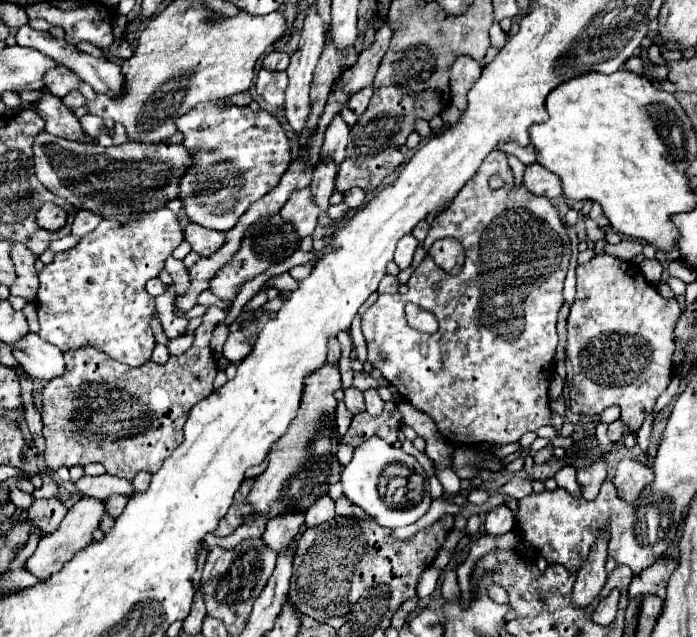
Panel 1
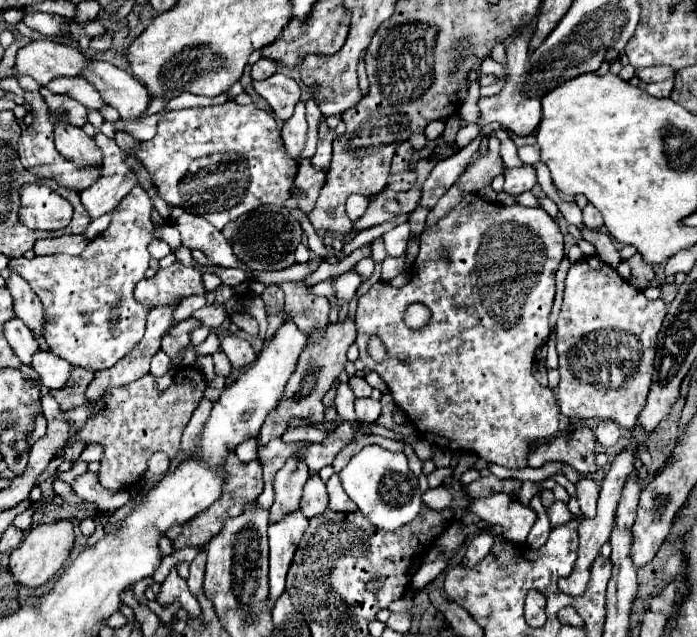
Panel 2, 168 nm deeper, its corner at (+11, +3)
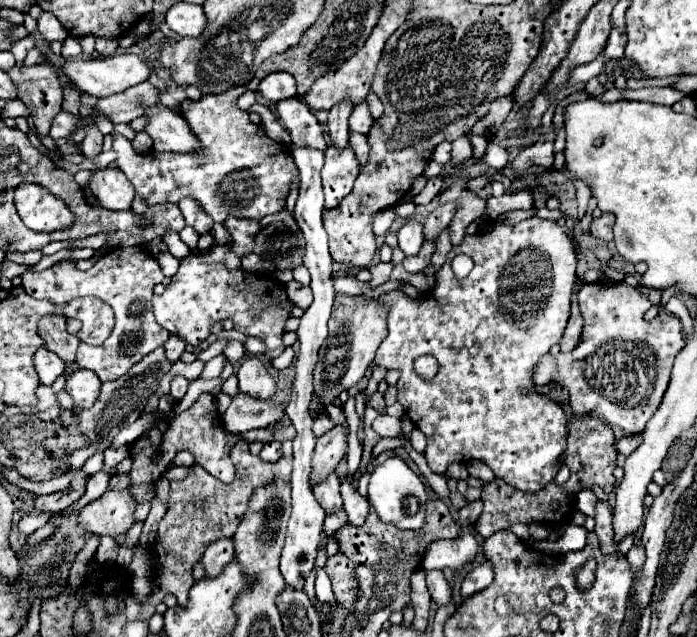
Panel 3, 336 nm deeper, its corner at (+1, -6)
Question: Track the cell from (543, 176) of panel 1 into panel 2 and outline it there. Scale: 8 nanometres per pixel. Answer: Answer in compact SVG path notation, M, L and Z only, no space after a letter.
M524 165L518 169L506 169L504 177L506 177L506 183L502 191L512 197L530 191L536 185L536 171L530 165Z

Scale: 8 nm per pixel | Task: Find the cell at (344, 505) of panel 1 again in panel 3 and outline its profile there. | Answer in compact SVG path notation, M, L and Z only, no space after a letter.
M350 476L346 480L342 480L340 492L342 492L342 500L344 500L344 510L348 514L348 524L354 524L354 526L364 524L364 520L370 512L370 506L368 506L368 500L364 496L360 496L358 490L352 486Z

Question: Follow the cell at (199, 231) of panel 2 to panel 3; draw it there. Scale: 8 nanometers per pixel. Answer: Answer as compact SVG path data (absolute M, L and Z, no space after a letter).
M186 198L186 200L182 200L178 206L180 206L182 214L184 214L186 224L192 226L200 236L202 236L202 234L208 234L208 232L212 230L212 224L214 224L214 222L206 216L206 212L200 208L200 204L198 204L196 200Z

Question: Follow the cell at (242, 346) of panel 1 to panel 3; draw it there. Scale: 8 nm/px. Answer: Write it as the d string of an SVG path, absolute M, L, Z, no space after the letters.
M246 356L236 376L240 380L240 390L254 398L268 400L276 392L276 382L258 356Z

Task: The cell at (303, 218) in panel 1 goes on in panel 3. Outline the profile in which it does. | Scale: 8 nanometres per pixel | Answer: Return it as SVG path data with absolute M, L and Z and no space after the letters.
M334 146L326 150L322 168L322 186L326 194L326 208L336 208L338 202L350 194L352 184L358 176L358 160L352 148L338 152Z

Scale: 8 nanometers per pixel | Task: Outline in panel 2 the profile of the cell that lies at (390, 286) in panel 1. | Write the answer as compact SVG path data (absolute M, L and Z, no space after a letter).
M400 255L400 257L386 257L382 261L382 281L390 281L394 279L396 275L400 275L404 269L406 269L408 261L406 261L406 255Z

